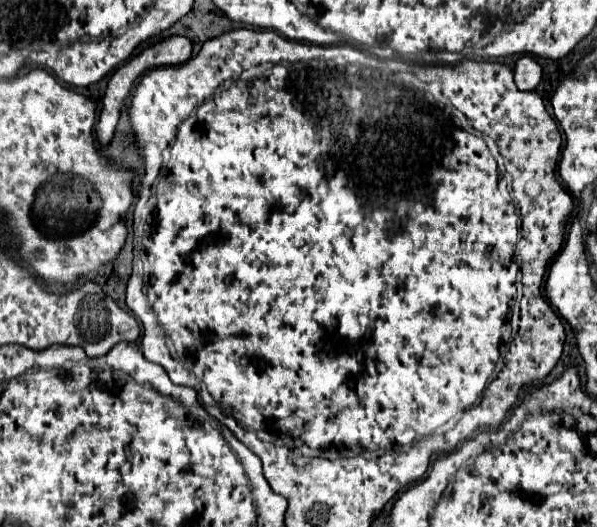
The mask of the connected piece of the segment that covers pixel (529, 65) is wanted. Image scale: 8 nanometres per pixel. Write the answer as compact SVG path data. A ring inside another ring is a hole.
M521 56L515 64L515 84L519 90L533 90L541 80L541 64L533 56Z

